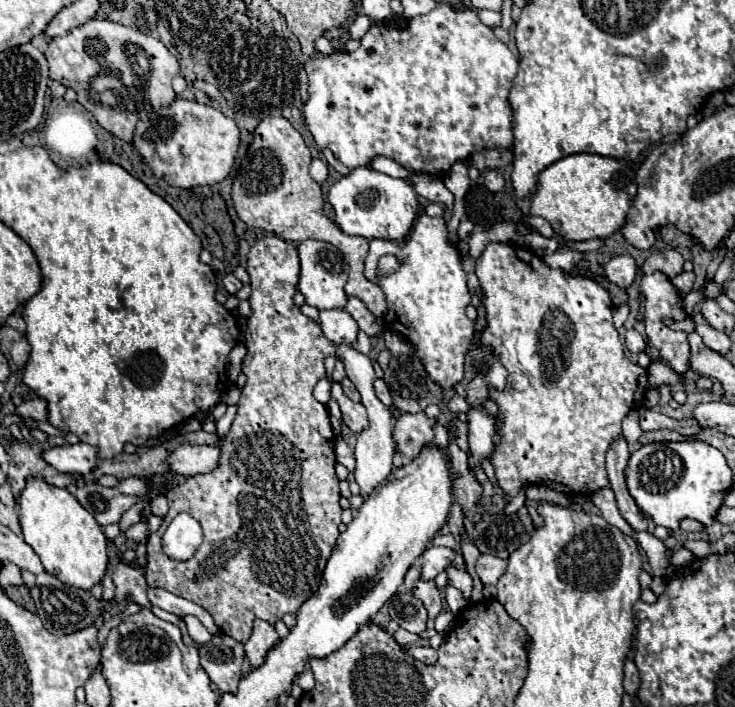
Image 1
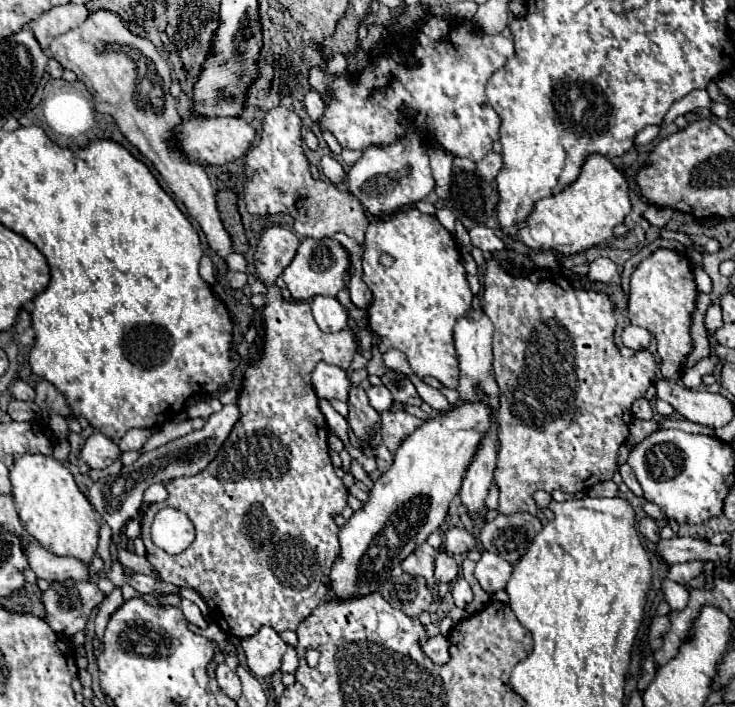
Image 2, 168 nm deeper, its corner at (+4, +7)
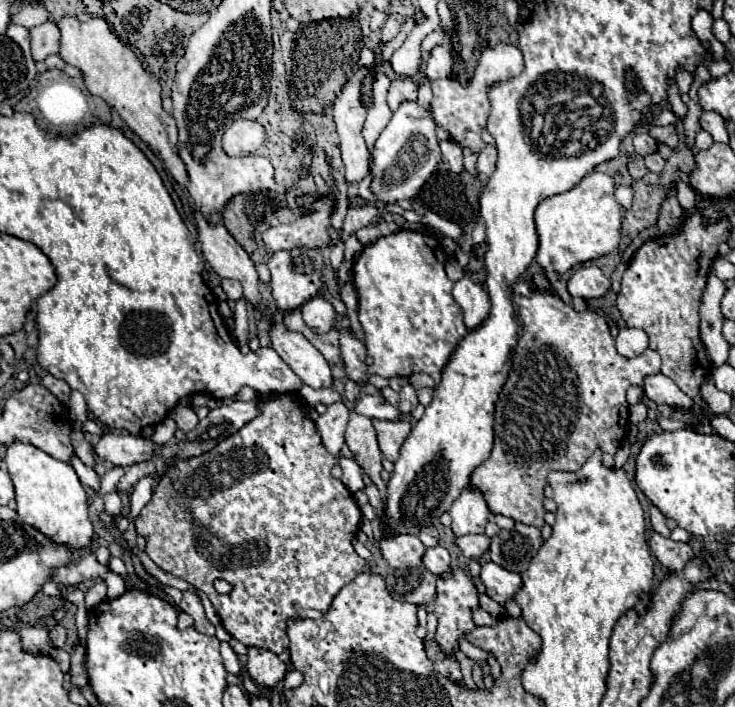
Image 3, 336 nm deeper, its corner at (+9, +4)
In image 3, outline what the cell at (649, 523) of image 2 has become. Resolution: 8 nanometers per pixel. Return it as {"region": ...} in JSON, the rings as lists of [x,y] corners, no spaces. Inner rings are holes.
{"region":[[[652,534],[652,538],[650,538],[650,550],[670,570],[682,570],[684,564],[694,558],[694,552],[692,552],[690,544],[674,542],[674,540],[664,538],[660,534]]]}

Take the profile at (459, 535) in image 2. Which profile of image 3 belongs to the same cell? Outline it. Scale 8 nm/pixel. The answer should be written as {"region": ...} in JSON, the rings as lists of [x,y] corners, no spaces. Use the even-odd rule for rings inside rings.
{"region":[[[468,534],[462,538],[456,538],[456,546],[460,552],[468,558],[478,558],[490,548],[490,538],[486,534]]]}

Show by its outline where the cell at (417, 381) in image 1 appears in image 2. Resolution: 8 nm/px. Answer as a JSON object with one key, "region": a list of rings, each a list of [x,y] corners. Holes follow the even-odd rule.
{"region":[[[387,371],[383,377],[381,377],[383,385],[391,391],[395,403],[405,403],[405,405],[421,405],[421,397],[417,395],[413,383],[403,377],[401,373],[395,373],[395,371]]]}

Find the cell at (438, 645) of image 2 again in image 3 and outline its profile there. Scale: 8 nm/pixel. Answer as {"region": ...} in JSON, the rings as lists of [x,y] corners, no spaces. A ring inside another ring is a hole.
{"region":[[[444,658],[444,660],[438,660],[438,662],[434,662],[434,670],[438,672],[438,674],[442,674],[444,678],[448,678],[448,680],[452,680],[452,682],[462,682],[464,684],[464,680],[462,680],[462,672],[460,672],[460,666],[454,662],[454,658]]]}

